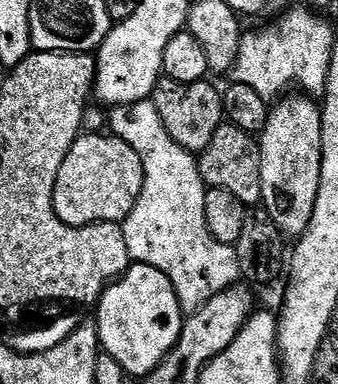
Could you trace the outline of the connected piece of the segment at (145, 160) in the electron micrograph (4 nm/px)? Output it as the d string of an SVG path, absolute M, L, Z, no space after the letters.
M152 100L136 102L130 106L115 106L108 111L108 129L116 132L129 142L131 148L139 154L143 164L142 194L134 206L134 210L125 218L123 229L127 240L127 252L134 263L150 266L171 280L173 290L181 302L182 311L198 310L207 300L211 300L219 292L238 285L242 277L240 262L236 249L227 244L219 244L215 236L207 228L207 216L203 212L206 185L201 178L201 167L198 159L184 150L180 144L168 134L163 120Z

